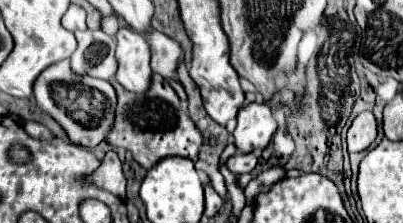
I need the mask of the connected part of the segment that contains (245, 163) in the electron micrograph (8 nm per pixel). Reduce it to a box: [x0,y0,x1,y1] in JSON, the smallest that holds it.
[226,154,258,176]

